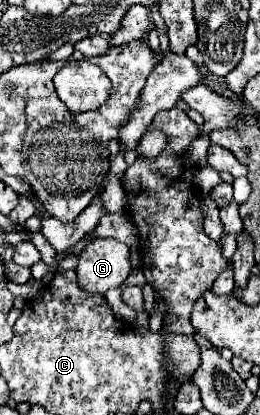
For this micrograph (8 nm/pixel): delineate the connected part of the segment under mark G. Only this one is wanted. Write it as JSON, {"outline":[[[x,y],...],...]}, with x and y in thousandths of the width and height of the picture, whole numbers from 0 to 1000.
{"outline":[[[415,571],[362,576],[308,614],[292,663],[300,687],[331,706],[408,706],[415,696],[462,692],[500,663],[500,600],[492,590]]]}

